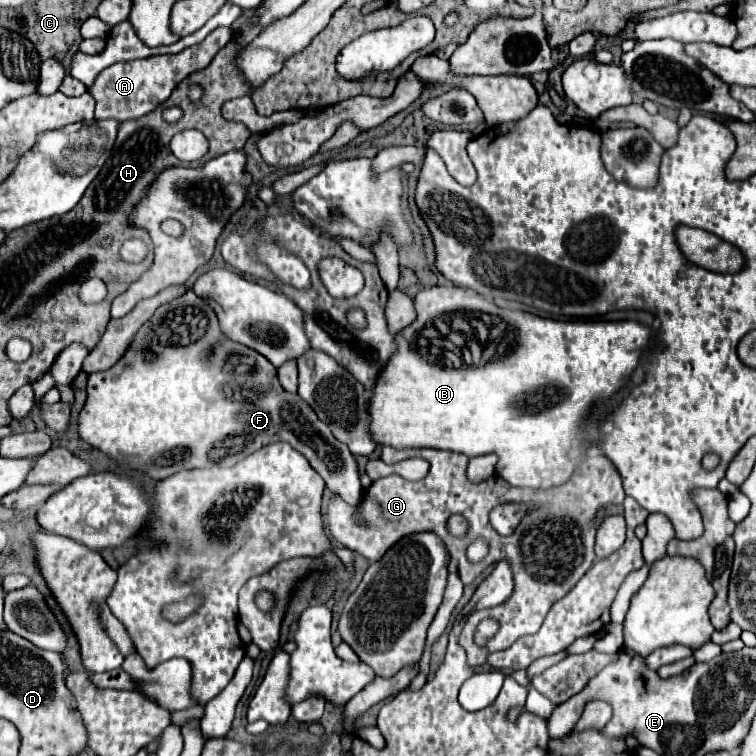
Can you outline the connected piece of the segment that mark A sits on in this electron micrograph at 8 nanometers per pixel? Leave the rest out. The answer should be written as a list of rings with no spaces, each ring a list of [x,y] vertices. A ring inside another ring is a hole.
[[[217,28],[213,30],[201,44],[195,44],[179,54],[169,54],[169,56],[151,56],[151,58],[143,58],[143,60],[131,60],[125,64],[115,64],[109,66],[107,70],[103,70],[99,74],[99,78],[95,78],[95,86],[85,88],[79,80],[71,78],[69,74],[63,78],[63,84],[59,86],[59,92],[67,94],[67,96],[81,96],[89,90],[89,94],[95,98],[95,118],[97,120],[133,120],[133,118],[141,118],[147,112],[155,110],[161,102],[165,102],[173,88],[185,80],[189,74],[203,70],[211,64],[211,60],[215,58],[215,54],[231,40],[231,30],[229,28]]]

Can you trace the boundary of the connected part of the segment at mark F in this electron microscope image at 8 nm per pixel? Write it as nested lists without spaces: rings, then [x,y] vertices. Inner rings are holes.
[[[193,290],[159,306],[153,318],[139,328],[133,344],[113,368],[89,374],[87,402],[77,416],[77,432],[83,442],[101,450],[119,466],[127,466],[151,480],[167,478],[179,470],[233,466],[251,452],[283,440],[309,460],[331,494],[341,496],[351,506],[363,498],[359,466],[347,446],[331,434],[329,426],[317,418],[299,394],[287,394],[279,386],[277,370],[267,358],[221,334],[211,306]]]

